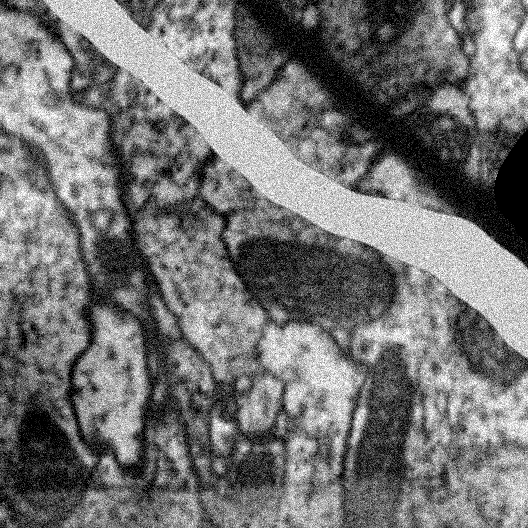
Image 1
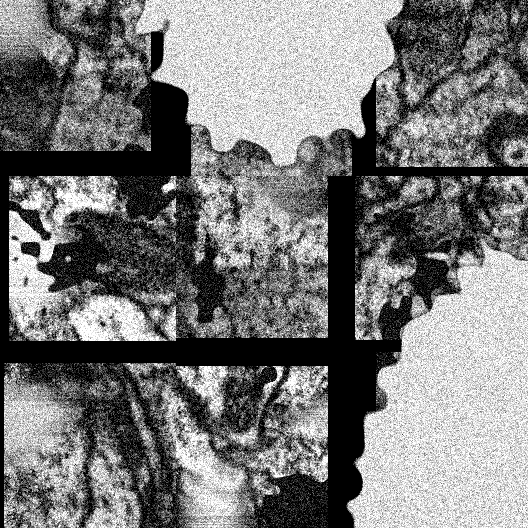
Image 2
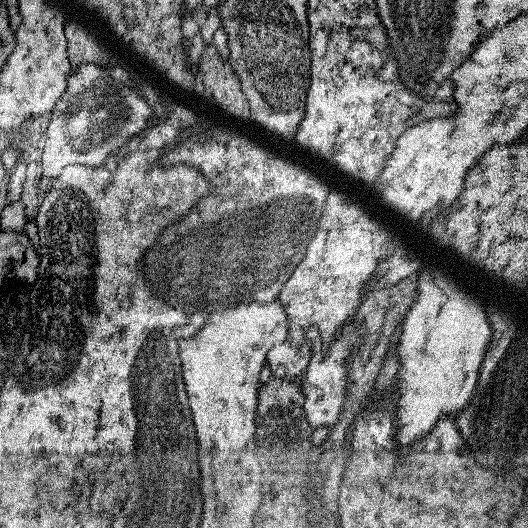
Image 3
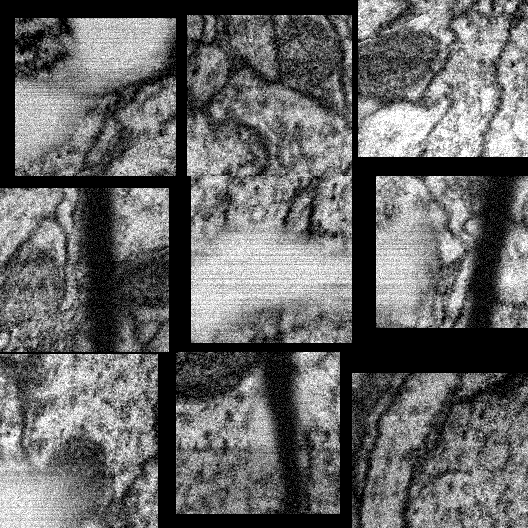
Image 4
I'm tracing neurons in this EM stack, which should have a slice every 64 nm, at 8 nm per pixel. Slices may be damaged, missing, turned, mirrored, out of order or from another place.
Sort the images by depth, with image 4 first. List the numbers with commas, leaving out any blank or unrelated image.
4, 2, 1, 3

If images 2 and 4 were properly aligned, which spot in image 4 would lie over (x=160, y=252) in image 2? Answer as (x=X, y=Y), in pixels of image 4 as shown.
(x=129, y=278)

